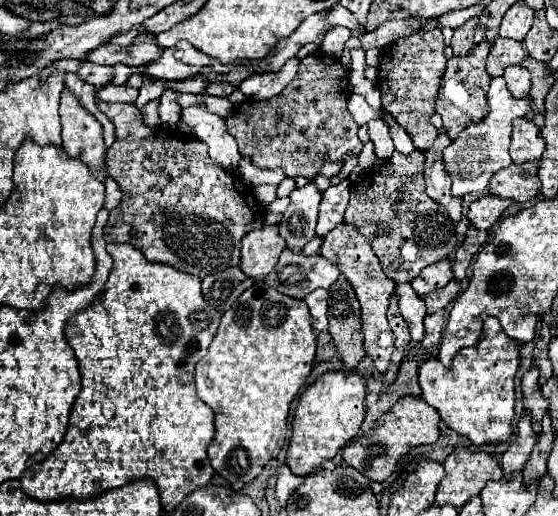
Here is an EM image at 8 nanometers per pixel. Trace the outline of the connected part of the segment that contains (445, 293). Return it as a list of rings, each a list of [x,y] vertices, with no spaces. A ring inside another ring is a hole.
[[[450,280],[444,288],[436,288],[434,292],[422,296],[422,300],[426,302],[428,312],[436,312],[436,310],[446,308],[450,302],[454,302],[454,298],[458,296],[458,290],[460,290],[460,282]]]

